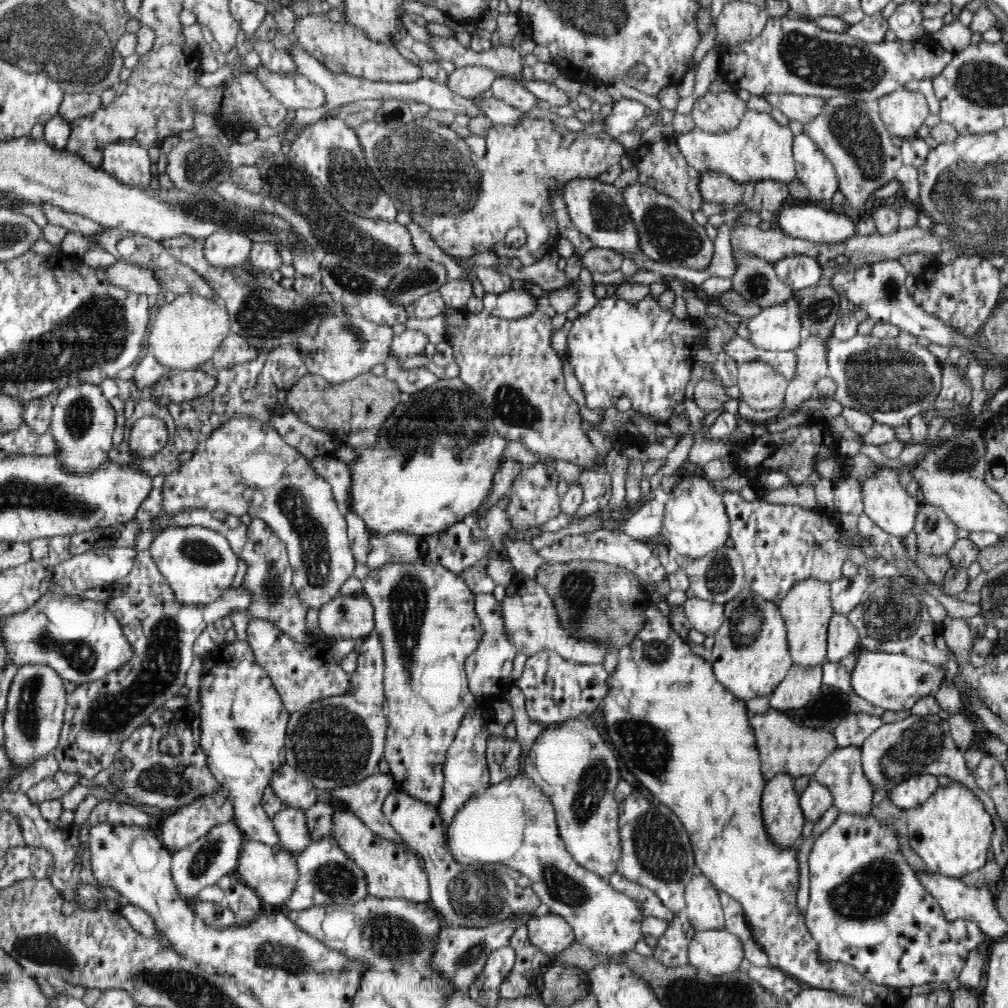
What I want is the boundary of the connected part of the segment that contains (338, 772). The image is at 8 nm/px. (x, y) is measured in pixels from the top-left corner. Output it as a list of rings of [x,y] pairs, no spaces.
[[[376,631],[358,647],[352,691],[346,695],[315,700],[291,713],[285,739],[285,760],[317,789],[332,791],[348,787],[372,776],[383,758],[388,728],[383,685],[384,651]]]

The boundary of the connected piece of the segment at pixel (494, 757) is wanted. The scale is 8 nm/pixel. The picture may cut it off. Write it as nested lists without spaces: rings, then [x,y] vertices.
[[[490,736],[486,748],[487,765],[490,770],[491,785],[519,774],[519,758],[522,754],[520,742],[505,736]]]

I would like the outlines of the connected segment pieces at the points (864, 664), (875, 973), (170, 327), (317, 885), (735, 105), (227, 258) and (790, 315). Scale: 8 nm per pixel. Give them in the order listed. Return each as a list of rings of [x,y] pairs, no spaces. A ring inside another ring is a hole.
[[[860,648],[856,656],[856,665],[851,672],[852,691],[884,711],[911,710],[922,696],[935,694],[941,682],[945,682],[942,669],[902,653],[872,652]]]
[[[840,812],[834,823],[828,827],[817,839],[815,839],[812,852],[808,856],[809,868],[809,902],[806,910],[806,928],[810,934],[817,940],[818,948],[820,948],[821,960],[840,960],[844,964],[853,965],[858,972],[862,973],[868,980],[874,981],[876,984],[882,984],[886,987],[894,987],[907,991],[908,989],[921,986],[922,984],[930,984],[931,982],[950,983],[958,978],[960,971],[965,967],[970,950],[974,950],[978,944],[982,944],[984,933],[981,928],[971,920],[956,919],[949,920],[944,915],[942,907],[938,901],[926,890],[921,881],[917,879],[916,870],[912,869],[906,858],[901,852],[899,840],[894,834],[896,828],[890,828],[888,824],[881,824],[880,820],[876,820],[871,814],[850,814]]]
[[[187,293],[186,295],[178,295],[173,302],[165,303],[156,318],[150,326],[148,334],[148,347],[146,351],[153,354],[158,363],[170,371],[192,371],[197,370],[208,360],[211,360],[213,354],[220,348],[221,342],[226,336],[232,334],[229,329],[230,312],[226,309],[224,301],[214,293],[212,297],[202,297],[200,293]]]
[[[331,835],[313,840],[304,852],[297,854],[296,861],[298,882],[284,905],[289,910],[303,911],[331,904],[350,905],[369,896],[364,871],[339,848]]]
[[[708,90],[704,96],[695,100],[691,111],[696,129],[720,134],[736,128],[747,110],[746,102],[742,101],[736,92],[724,91],[715,94]]]
[[[222,230],[204,239],[204,259],[214,268],[236,267],[247,261],[252,246],[246,233]]]
[[[792,294],[783,304],[763,309],[760,314],[747,320],[749,341],[766,351],[792,351],[804,337],[800,320],[800,303]]]

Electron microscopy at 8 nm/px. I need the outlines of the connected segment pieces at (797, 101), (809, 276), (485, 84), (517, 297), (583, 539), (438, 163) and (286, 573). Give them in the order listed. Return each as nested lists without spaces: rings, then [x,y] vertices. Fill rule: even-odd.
[[[764,94],[770,106],[780,110],[789,120],[802,123],[811,121],[821,114],[825,99],[810,95]]]
[[[798,255],[775,262],[778,279],[790,286],[793,291],[817,285],[821,280],[823,268],[810,256]]]
[[[466,65],[456,67],[448,74],[446,84],[457,95],[474,98],[490,90],[494,79],[496,79],[496,72],[493,69],[480,65]]]
[[[524,288],[510,289],[504,293],[486,293],[482,298],[484,310],[504,320],[518,320],[530,317],[537,308],[537,298],[531,296]]]
[[[613,527],[588,534],[565,536],[559,542],[540,549],[538,553],[540,553],[540,557],[544,557],[544,560],[548,562],[569,563],[570,561],[598,560],[613,563],[618,567],[635,572],[641,581],[650,583],[653,590],[664,578],[667,579],[668,575],[662,567],[656,551],[648,542],[643,543],[634,540],[626,533],[614,530]]]
[[[427,117],[413,119],[397,130],[386,128],[375,120],[366,121],[357,126],[357,137],[369,169],[397,210],[408,212],[411,220],[430,234],[446,255],[457,261],[458,258],[470,258],[476,252],[488,252],[492,248],[498,257],[518,258],[523,266],[542,261],[559,241],[559,229],[550,201],[552,194],[561,194],[566,180],[598,178],[626,154],[620,141],[605,131],[588,135],[584,131],[570,131],[549,119],[530,117],[517,125],[494,124],[485,137],[486,153],[482,158],[472,156],[464,139],[448,125]],[[516,227],[524,230],[526,242],[521,248],[510,248],[506,246],[506,233]]]
[[[254,518],[247,528],[247,539],[244,548],[239,552],[240,560],[246,562],[247,570],[243,579],[243,585],[253,596],[253,602],[247,608],[247,614],[250,618],[261,618],[269,620],[272,624],[276,624],[286,636],[292,636],[293,640],[306,643],[313,643],[310,635],[305,627],[305,616],[307,615],[307,607],[304,606],[298,598],[298,593],[292,584],[292,567],[289,563],[285,544],[270,530],[270,527],[260,518]]]

